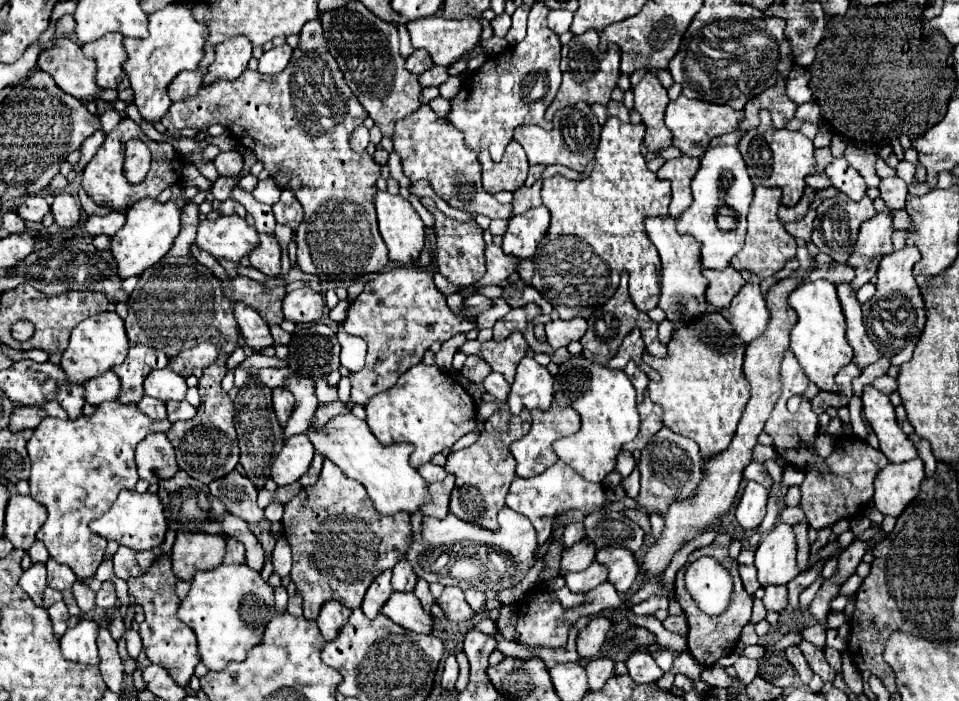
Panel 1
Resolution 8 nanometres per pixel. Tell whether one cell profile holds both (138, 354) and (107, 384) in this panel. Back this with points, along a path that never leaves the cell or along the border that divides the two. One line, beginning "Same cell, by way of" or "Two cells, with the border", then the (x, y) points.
Two cells, with the border (112, 369), (112, 372), (116, 374), (117, 379), (120, 379), (121, 384), (120, 395), (116, 398), (116, 401)

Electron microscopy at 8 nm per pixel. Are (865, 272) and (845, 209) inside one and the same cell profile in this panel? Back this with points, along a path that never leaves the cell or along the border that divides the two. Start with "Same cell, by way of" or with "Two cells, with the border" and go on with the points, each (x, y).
Two cells, with the border (846, 263), (852, 252), (854, 252), (860, 226), (866, 220), (871, 220), (877, 213)

